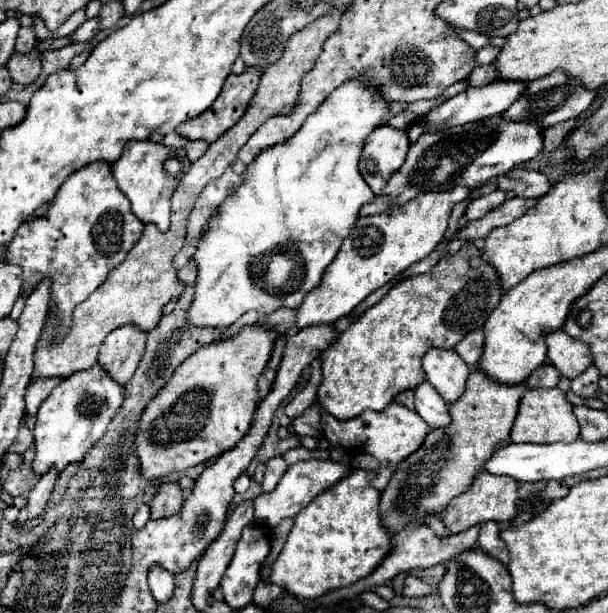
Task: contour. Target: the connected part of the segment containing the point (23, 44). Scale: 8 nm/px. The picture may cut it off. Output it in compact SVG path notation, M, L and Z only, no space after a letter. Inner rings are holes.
M20 27L18 39L16 39L16 51L18 53L28 53L36 45L36 33L34 27Z

